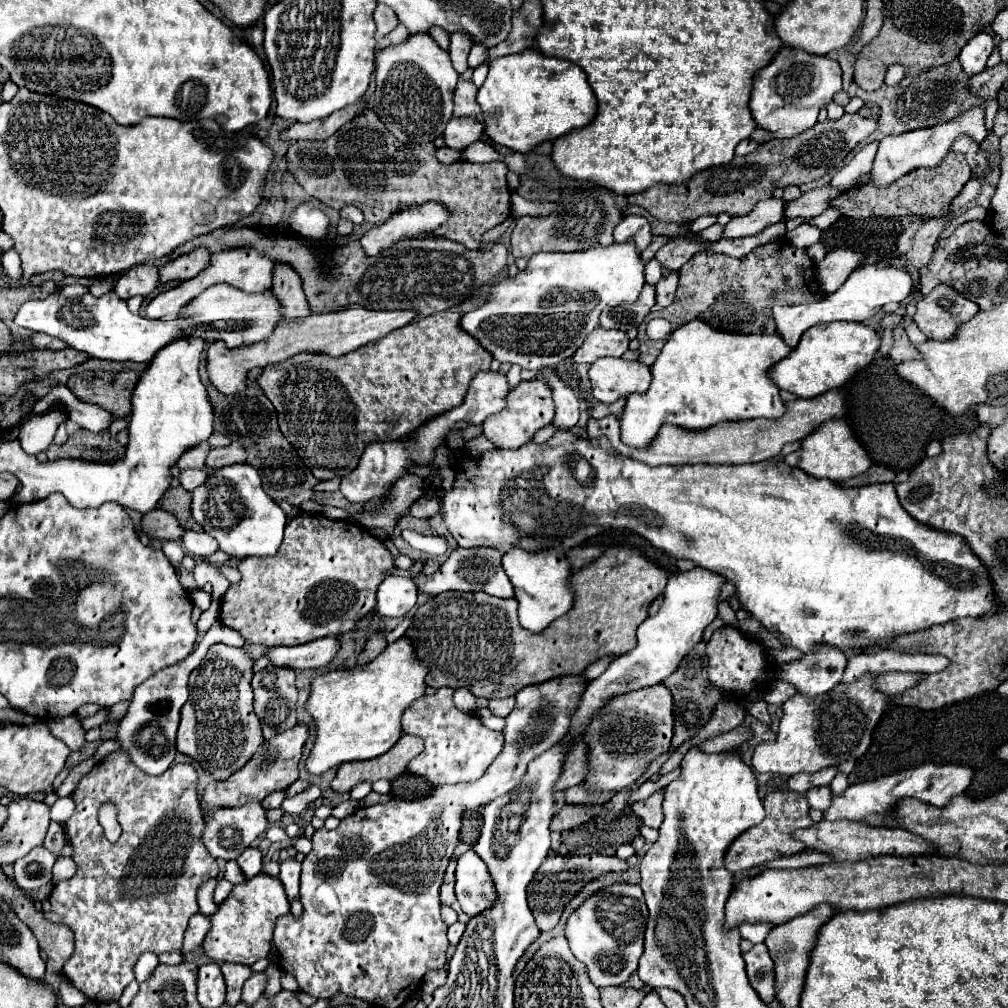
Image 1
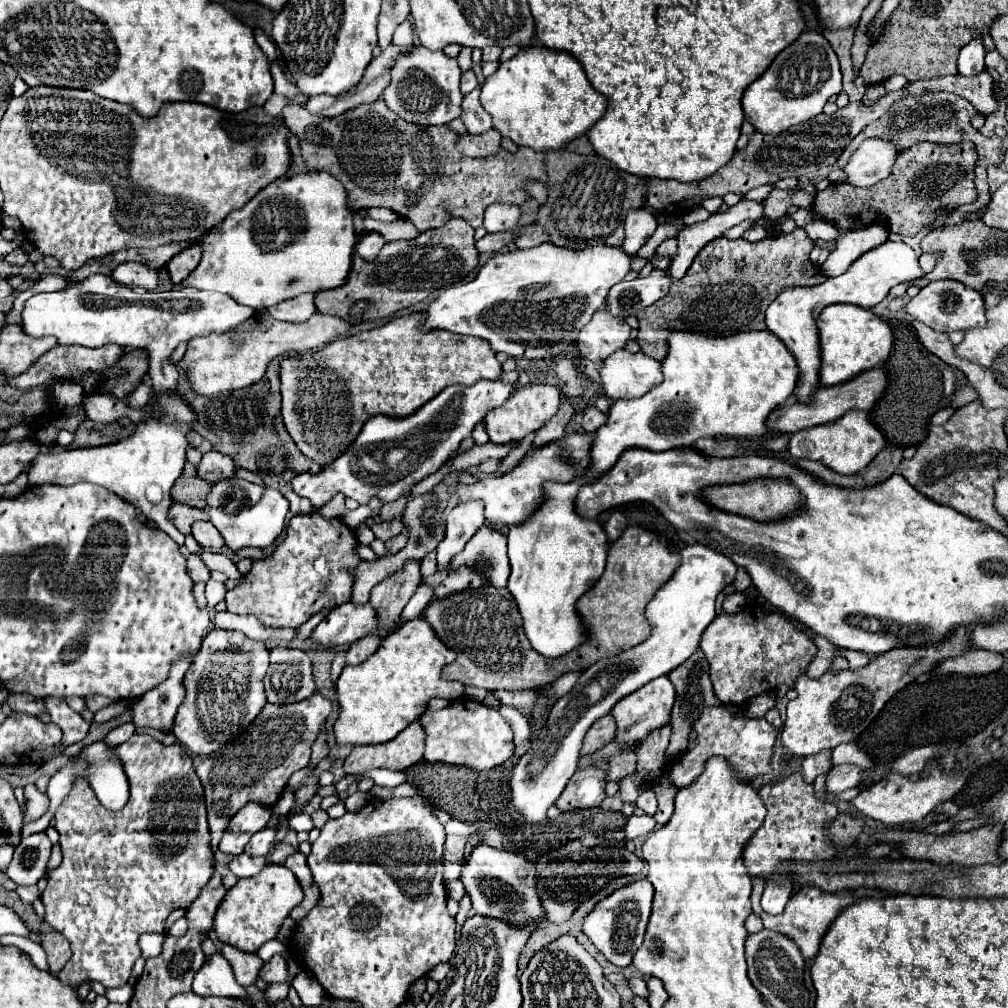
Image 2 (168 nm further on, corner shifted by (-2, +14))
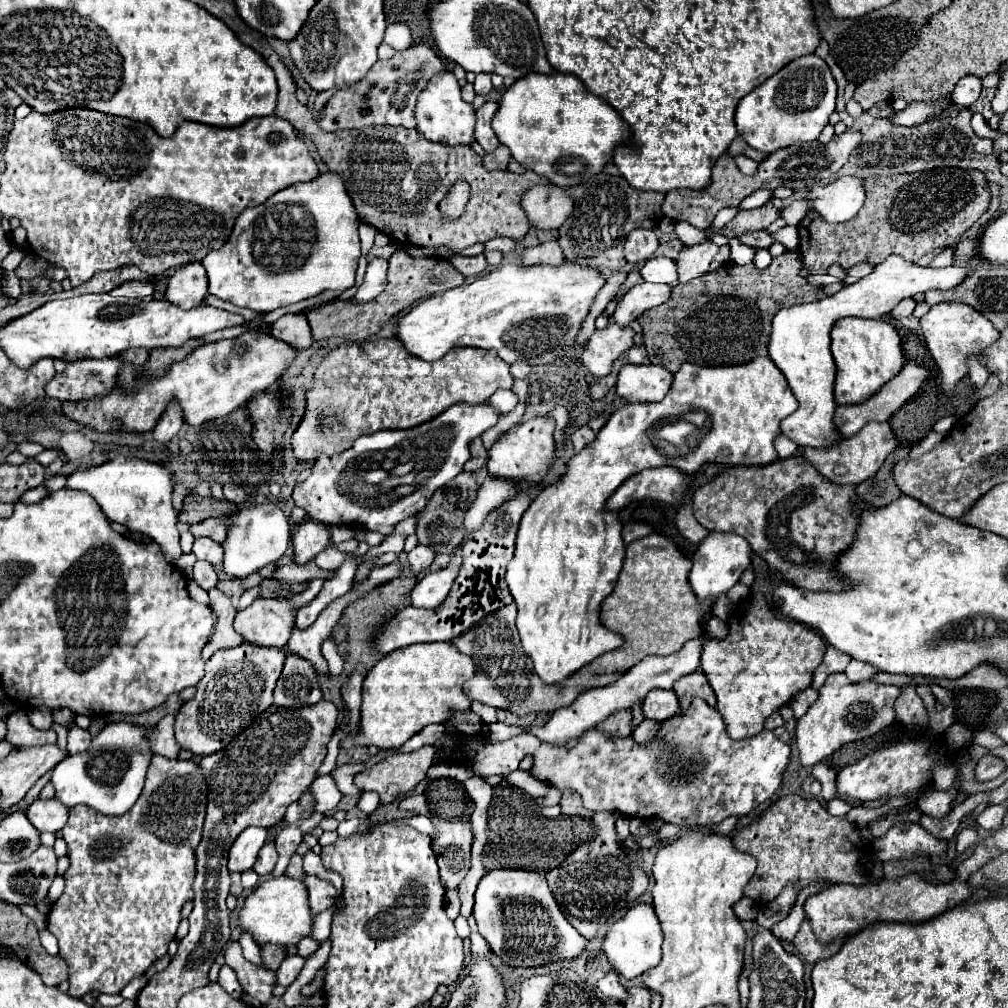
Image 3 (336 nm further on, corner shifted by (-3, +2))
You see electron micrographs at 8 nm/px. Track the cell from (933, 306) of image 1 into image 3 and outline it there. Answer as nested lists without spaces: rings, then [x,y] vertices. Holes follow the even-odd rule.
[[[940,302],[932,306],[930,312],[920,318],[920,326],[926,338],[926,346],[940,368],[940,388],[944,392],[952,392],[956,382],[968,374],[966,356],[978,356],[1000,336],[1000,332],[992,326],[990,320],[986,320],[980,312],[962,302]]]

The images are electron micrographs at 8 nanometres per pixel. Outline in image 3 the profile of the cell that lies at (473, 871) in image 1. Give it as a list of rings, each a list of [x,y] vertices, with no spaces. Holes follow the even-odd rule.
[[[490,870],[478,884],[474,918],[492,952],[510,966],[542,966],[578,956],[586,940],[558,910],[544,874],[530,870]]]

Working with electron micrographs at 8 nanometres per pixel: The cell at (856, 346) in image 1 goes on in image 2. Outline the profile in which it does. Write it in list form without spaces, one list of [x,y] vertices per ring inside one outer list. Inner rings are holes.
[[[833,304],[823,308],[819,316],[819,334],[821,334],[821,384],[835,386],[855,378],[857,374],[875,368],[885,362],[891,354],[893,346],[893,330],[891,326],[875,316],[867,308],[859,308],[853,304]]]

